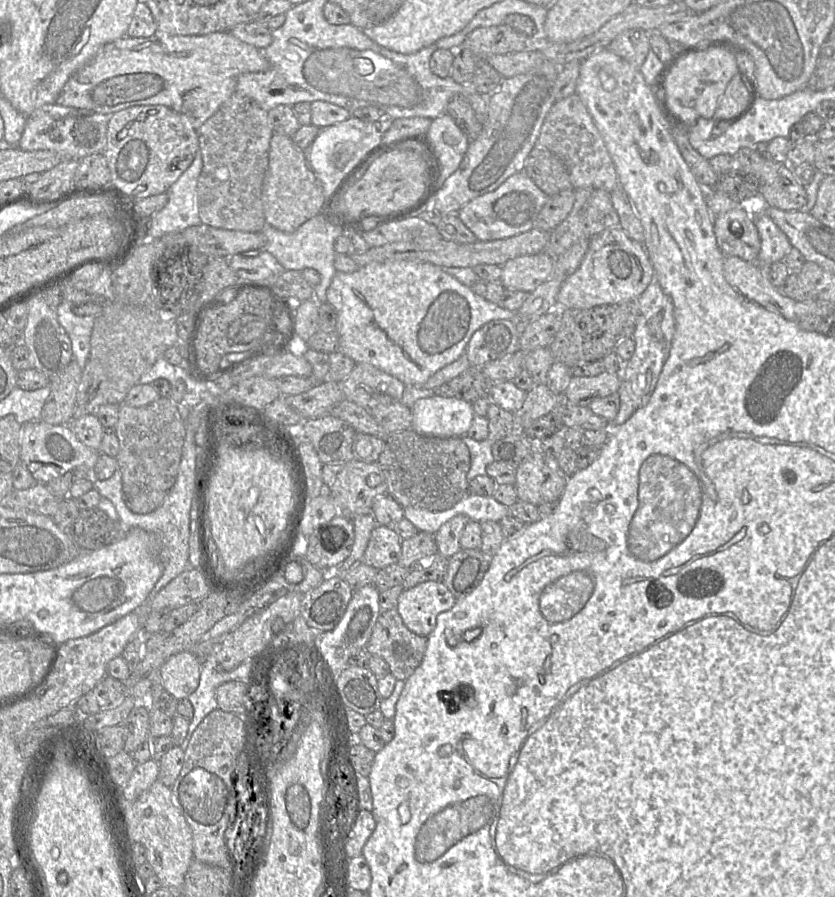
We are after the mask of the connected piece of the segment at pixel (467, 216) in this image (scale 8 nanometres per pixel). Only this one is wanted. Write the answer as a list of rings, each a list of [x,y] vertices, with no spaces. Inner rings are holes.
[[[520,171],[506,179],[494,191],[468,202],[457,214],[478,241],[499,240],[530,231],[547,199],[548,195],[524,171]]]

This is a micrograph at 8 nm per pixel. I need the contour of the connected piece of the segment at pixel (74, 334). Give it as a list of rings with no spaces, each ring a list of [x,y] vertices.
[[[62,300],[55,309],[59,324],[63,327],[70,338],[73,359],[78,363],[80,368],[84,369],[90,353],[90,338],[96,316],[77,316],[72,311],[72,304],[67,300]]]

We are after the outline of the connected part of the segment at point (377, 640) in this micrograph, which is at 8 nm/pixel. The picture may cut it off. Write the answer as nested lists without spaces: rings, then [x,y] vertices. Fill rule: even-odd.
[[[393,608],[381,611],[365,649],[383,658],[396,680],[405,681],[421,663],[426,644],[427,637],[411,632]]]

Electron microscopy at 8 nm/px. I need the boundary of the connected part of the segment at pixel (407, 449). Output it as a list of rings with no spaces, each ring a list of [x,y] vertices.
[[[406,429],[385,435],[383,446],[377,463],[386,477],[388,495],[402,508],[418,507],[431,512],[442,512],[454,507],[469,494],[467,474],[470,469],[470,451],[462,437],[438,437]]]

